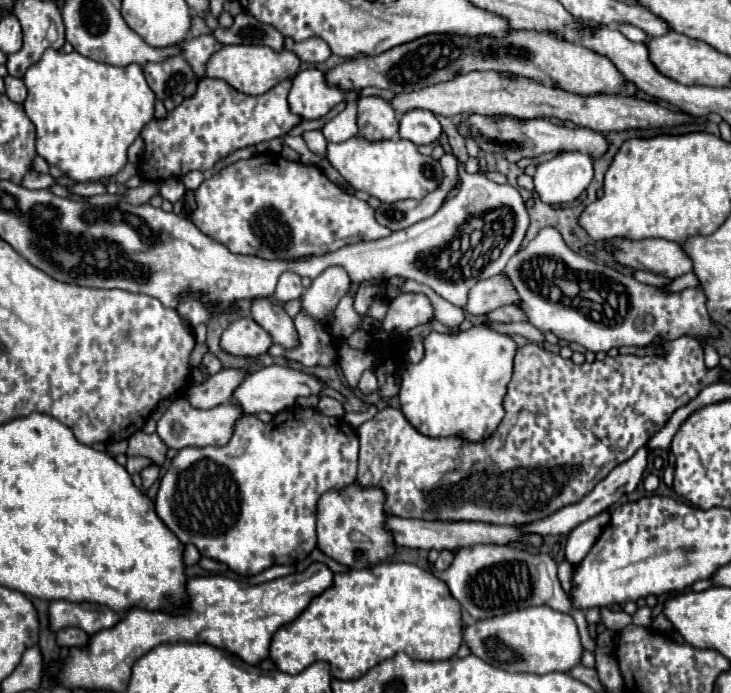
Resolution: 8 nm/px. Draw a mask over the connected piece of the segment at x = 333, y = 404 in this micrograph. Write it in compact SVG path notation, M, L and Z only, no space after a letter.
M328 396L320 399L316 409L323 415L337 418L342 418L345 413L343 404L338 400Z

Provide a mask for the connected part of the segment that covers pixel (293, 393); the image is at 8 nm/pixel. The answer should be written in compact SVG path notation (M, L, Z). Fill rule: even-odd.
M267 366L261 368L253 374L247 376L247 380L235 390L235 402L241 404L245 414L259 414L259 412L269 412L269 414L279 414L295 404L297 398L307 398L307 396L319 396L323 392L325 384L303 370L295 370L289 366Z

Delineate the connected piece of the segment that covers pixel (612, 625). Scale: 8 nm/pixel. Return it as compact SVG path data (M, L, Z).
M599 608L601 610L601 622L609 628L609 630L621 630L631 622L631 616L627 612L613 612L611 608Z

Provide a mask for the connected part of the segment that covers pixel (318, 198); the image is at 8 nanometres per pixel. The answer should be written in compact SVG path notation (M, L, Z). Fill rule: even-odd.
M255 154L247 160L237 160L227 168L207 178L195 192L197 208L191 212L191 222L213 240L225 244L235 254L261 256L265 260L301 260L307 256L323 256L347 244L361 240L379 240L391 234L389 228L375 220L375 208L343 192L317 166L289 162L277 154Z

